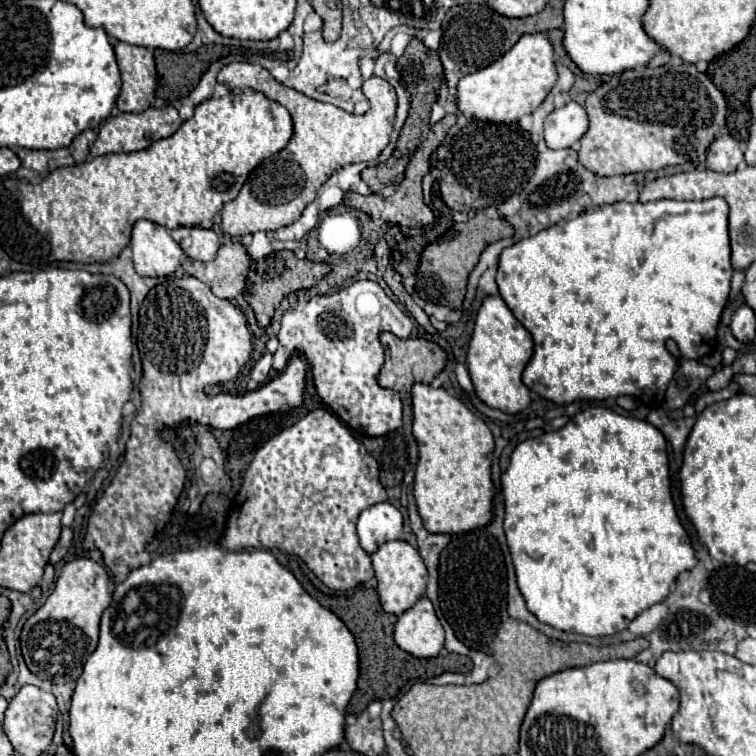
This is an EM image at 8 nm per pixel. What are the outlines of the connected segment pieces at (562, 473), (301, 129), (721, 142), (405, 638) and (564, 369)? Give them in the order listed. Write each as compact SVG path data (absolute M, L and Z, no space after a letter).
M591 406L579 414L575 414L563 428L543 434L539 438L529 438L521 442L513 454L507 472L501 476L501 490L505 496L505 534L511 550L513 566L517 570L517 584L521 594L525 596L527 608L543 622L557 630L577 632L585 636L611 636L629 626L633 618L637 618L643 610L647 610L655 602L663 602L677 580L677 576L685 570L691 570L697 564L695 550L689 542L689 534L685 532L673 498L671 498L671 480L669 480L669 458L667 458L667 442L665 436L649 422L621 416L613 410Z
M233 62L223 66L217 82L227 88L253 88L257 92L263 92L267 98L277 100L289 110L295 126L295 134L287 148L281 154L275 154L271 164L259 164L249 174L237 198L223 206L221 228L231 236L255 234L259 230L269 232L293 224L307 208L307 204L317 198L317 190L337 168L353 162L375 160L389 144L389 134L393 130L391 120L395 120L397 110L397 94L385 78L371 76L363 82L365 96L371 102L371 108L363 116L353 116L333 104L317 102L293 88L287 88L279 84L269 74L269 70L249 62Z
M727 136L717 138L707 152L707 168L715 170L715 172L733 172L739 162L743 160L743 152L741 152L741 144L739 140Z
M421 596L413 608L399 616L395 624L395 642L401 650L417 658L433 658L441 652L445 632L427 596Z
M713 196L707 200L655 200L655 202L645 202L645 204L615 202L591 212L583 212L577 218L569 220L565 226L545 228L537 232L535 236L523 238L517 244L505 248L499 254L499 272L497 272L499 294L505 300L505 304L511 308L515 318L531 332L533 342L535 342L533 358L529 360L523 372L525 386L537 392L539 396L553 400L557 404L569 404L575 400L605 400L605 398L617 398L623 394L637 396L645 404L661 404L665 390L677 370L677 358L669 354L665 342L673 338L679 348L681 358L693 358L693 360L699 360L701 356L715 350L717 324L729 296L729 284L731 284L731 274L733 274L727 214L729 214L729 206L725 198L721 196Z

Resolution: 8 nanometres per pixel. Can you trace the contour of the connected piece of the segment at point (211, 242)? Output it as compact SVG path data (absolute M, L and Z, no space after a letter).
M175 228L171 230L173 240L177 240L181 244L181 248L185 250L187 256L191 256L193 260L201 260L201 262L209 262L217 256L217 250L221 246L217 234L213 230L205 230L205 228Z

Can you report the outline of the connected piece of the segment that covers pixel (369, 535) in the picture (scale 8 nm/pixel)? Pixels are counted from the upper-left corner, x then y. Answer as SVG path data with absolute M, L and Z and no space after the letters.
M373 504L361 512L357 522L359 542L365 552L373 554L381 544L389 540L399 540L403 532L403 514L391 504Z

